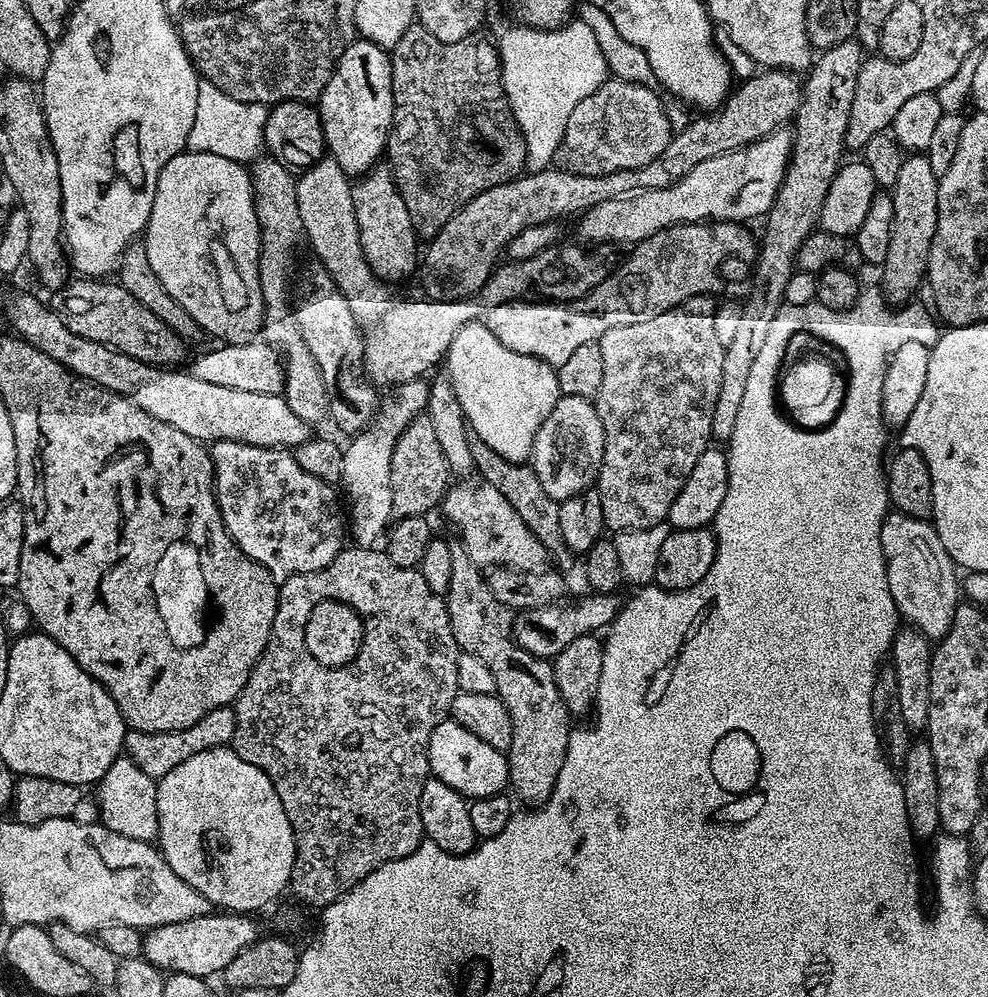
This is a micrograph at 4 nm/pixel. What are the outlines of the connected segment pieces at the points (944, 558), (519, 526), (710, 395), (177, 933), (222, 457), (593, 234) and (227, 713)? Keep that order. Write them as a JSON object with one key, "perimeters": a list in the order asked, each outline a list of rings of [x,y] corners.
{"perimeters":[[[[890,512],[882,524],[883,560],[886,562],[886,576],[891,597],[901,619],[932,642],[938,642],[949,632],[950,625],[960,603],[960,576],[957,565],[949,556],[945,544],[937,536],[935,525],[928,520],[910,518],[897,512]]],[[[472,482],[453,483],[444,493],[442,501],[444,516],[460,531],[458,540],[464,545],[468,557],[484,570],[491,570],[499,566],[501,568],[517,568],[527,572],[541,571],[547,565],[544,563],[549,563],[550,557],[544,549],[544,543],[530,530],[530,526],[526,526],[526,522],[522,522],[522,518],[518,518],[518,510],[514,510],[514,506],[510,506],[510,502],[506,502],[506,498],[502,498],[501,492],[494,490],[494,486],[483,482],[468,483]]],[[[711,295],[695,296],[662,314],[654,314],[650,322],[634,322],[630,326],[614,326],[606,330],[599,338],[599,346],[602,350],[602,390],[598,390],[595,398],[595,406],[598,410],[598,418],[602,418],[602,430],[604,431],[604,453],[602,454],[602,466],[600,477],[597,478],[594,491],[602,498],[602,518],[605,529],[613,533],[626,530],[646,530],[646,526],[654,526],[667,521],[670,506],[674,506],[674,498],[682,490],[686,478],[690,478],[690,470],[694,470],[694,462],[698,462],[699,456],[710,446],[712,435],[712,419],[714,418],[714,402],[718,402],[718,386],[722,382],[722,358],[724,357],[725,341],[720,340],[720,332],[716,329],[716,304]]],[[[209,914],[198,918],[190,918],[186,922],[158,926],[151,929],[143,937],[143,959],[148,960],[154,967],[168,974],[181,972],[201,978],[212,978],[215,972],[216,975],[223,973],[224,968],[230,966],[230,962],[234,962],[234,958],[238,958],[238,954],[242,954],[242,950],[249,948],[258,939],[256,924],[252,920],[255,919],[248,914]]],[[[218,440],[211,445],[212,483],[216,490],[216,501],[220,517],[231,534],[232,541],[254,562],[258,562],[282,582],[294,574],[317,572],[346,547],[346,512],[342,507],[342,496],[333,485],[306,474],[298,466],[295,455],[287,448],[250,446],[246,442]]],[[[787,127],[776,128],[761,140],[755,140],[753,144],[736,148],[726,154],[718,154],[718,158],[706,158],[706,162],[698,162],[698,166],[694,166],[694,170],[690,170],[690,174],[686,174],[674,186],[666,186],[658,190],[629,192],[627,196],[610,198],[608,202],[598,202],[596,206],[579,217],[579,239],[594,244],[631,246],[650,238],[650,234],[658,234],[658,230],[675,224],[749,222],[748,220],[754,219],[755,216],[767,217],[784,172],[788,169],[788,160],[792,157],[792,137],[793,133]]],[[[235,707],[210,710],[194,726],[186,730],[174,730],[173,732],[134,732],[129,731],[124,737],[124,752],[135,762],[138,770],[146,774],[151,780],[160,781],[163,776],[170,774],[174,766],[182,766],[186,758],[194,758],[194,754],[202,754],[211,748],[223,748],[231,745],[236,729]]]]}

